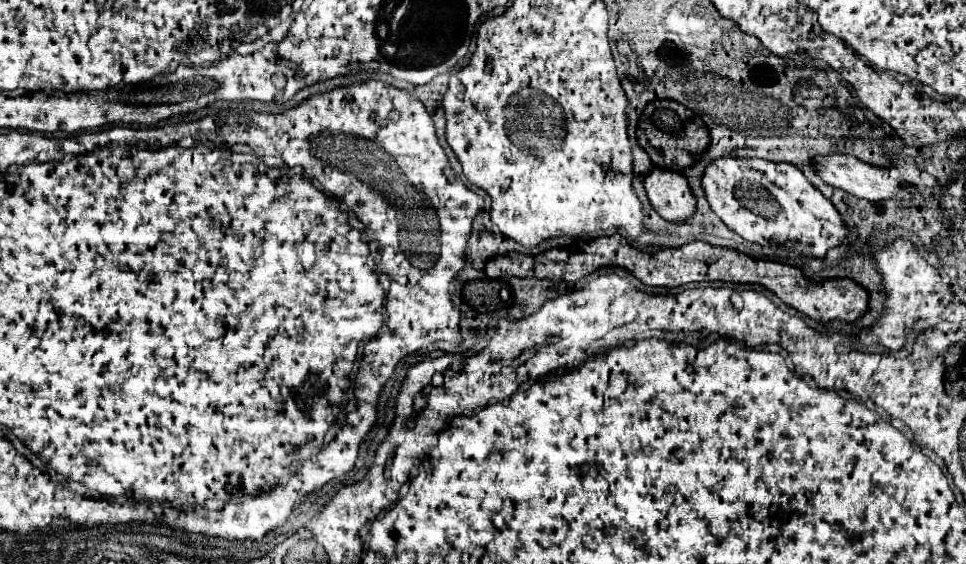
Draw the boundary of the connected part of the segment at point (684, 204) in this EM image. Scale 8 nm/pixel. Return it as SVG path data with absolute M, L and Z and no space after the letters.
M652 167L644 175L644 189L654 211L668 221L686 221L694 215L696 199L680 171Z

